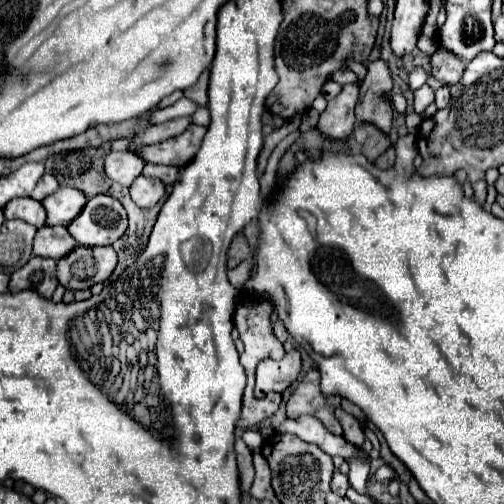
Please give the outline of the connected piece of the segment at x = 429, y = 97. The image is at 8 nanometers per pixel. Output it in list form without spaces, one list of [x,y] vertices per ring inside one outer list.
[[[424,84],[422,88],[418,88],[416,92],[414,92],[414,108],[416,108],[416,112],[422,112],[428,104],[432,104],[435,100],[435,93],[428,84]]]

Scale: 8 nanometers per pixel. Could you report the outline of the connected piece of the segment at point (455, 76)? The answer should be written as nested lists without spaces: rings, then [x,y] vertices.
[[[438,48],[432,56],[430,56],[430,74],[440,80],[446,86],[456,84],[462,78],[464,72],[464,62],[456,56],[452,56],[450,52]]]

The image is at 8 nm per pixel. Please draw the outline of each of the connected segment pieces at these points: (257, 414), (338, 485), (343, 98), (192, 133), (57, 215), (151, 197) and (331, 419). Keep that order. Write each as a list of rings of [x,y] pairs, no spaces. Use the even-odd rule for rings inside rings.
[[[248,384],[248,388],[244,390],[244,398],[242,398],[242,416],[238,420],[238,426],[244,430],[258,426],[264,418],[270,418],[278,410],[280,400],[282,400],[280,394],[274,394],[274,392],[266,394],[262,400],[256,400]]]
[[[334,472],[334,478],[332,478],[332,492],[336,492],[338,496],[346,496],[346,490],[350,488],[350,482],[348,482],[348,476],[346,474],[340,474],[340,472]]]
[[[346,84],[338,98],[334,98],[328,108],[320,114],[316,130],[332,140],[346,140],[356,124],[354,106],[358,102],[358,86]]]
[[[190,124],[182,134],[168,138],[160,144],[152,144],[152,146],[144,146],[140,150],[142,158],[152,162],[152,164],[172,164],[172,166],[186,166],[194,154],[198,152],[202,138],[206,134],[204,126],[198,124]]]
[[[58,188],[58,192],[46,196],[46,200],[42,200],[42,206],[46,210],[46,224],[48,226],[68,226],[70,220],[74,220],[74,216],[78,216],[78,212],[82,210],[82,206],[86,204],[86,196],[76,190],[76,188]]]
[[[138,176],[130,186],[130,196],[140,208],[152,208],[166,194],[164,184],[158,178]]]
[[[310,368],[300,380],[290,400],[286,402],[286,416],[298,418],[302,414],[316,416],[332,432],[342,436],[342,426],[334,416],[334,410],[340,406],[340,396],[324,396],[320,392],[320,374],[316,368]]]

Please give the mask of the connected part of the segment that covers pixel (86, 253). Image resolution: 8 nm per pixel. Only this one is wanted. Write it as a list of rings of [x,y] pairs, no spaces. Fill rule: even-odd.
[[[76,246],[58,260],[58,282],[66,290],[86,290],[110,278],[116,268],[116,252],[112,246],[88,248]]]

